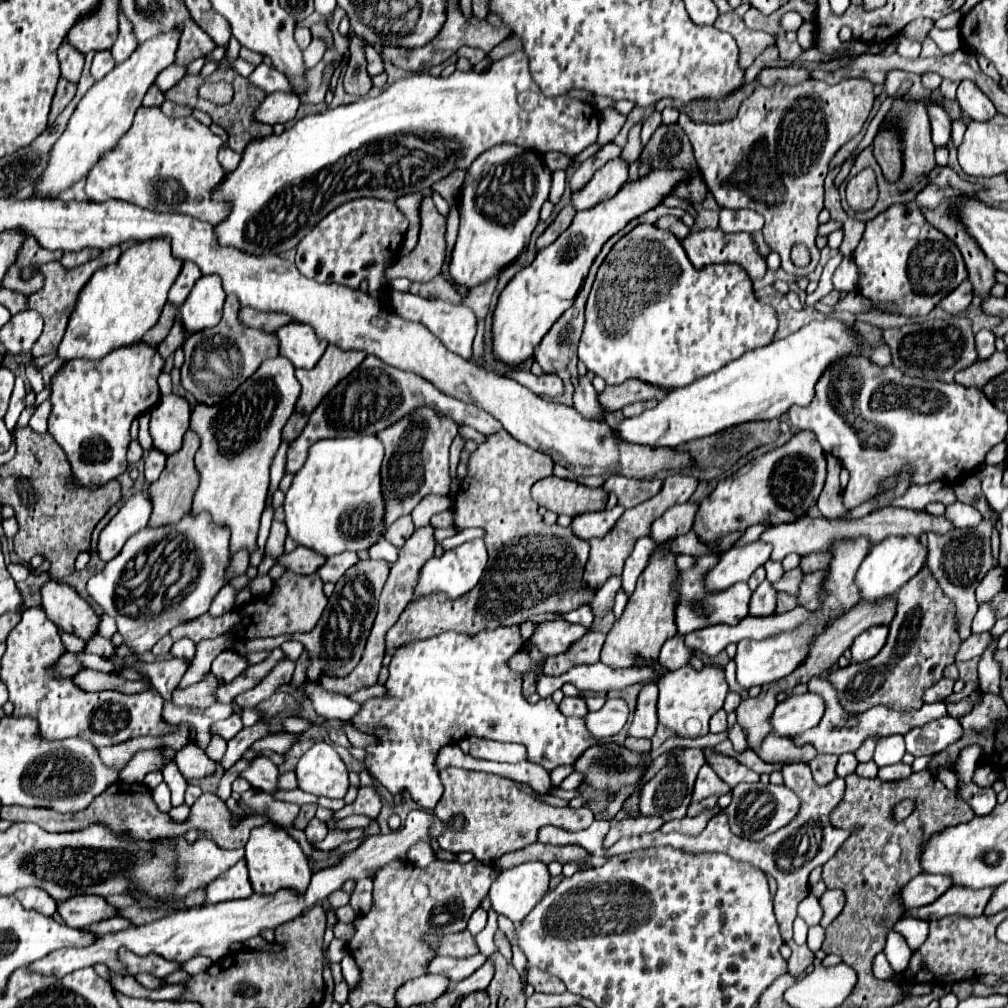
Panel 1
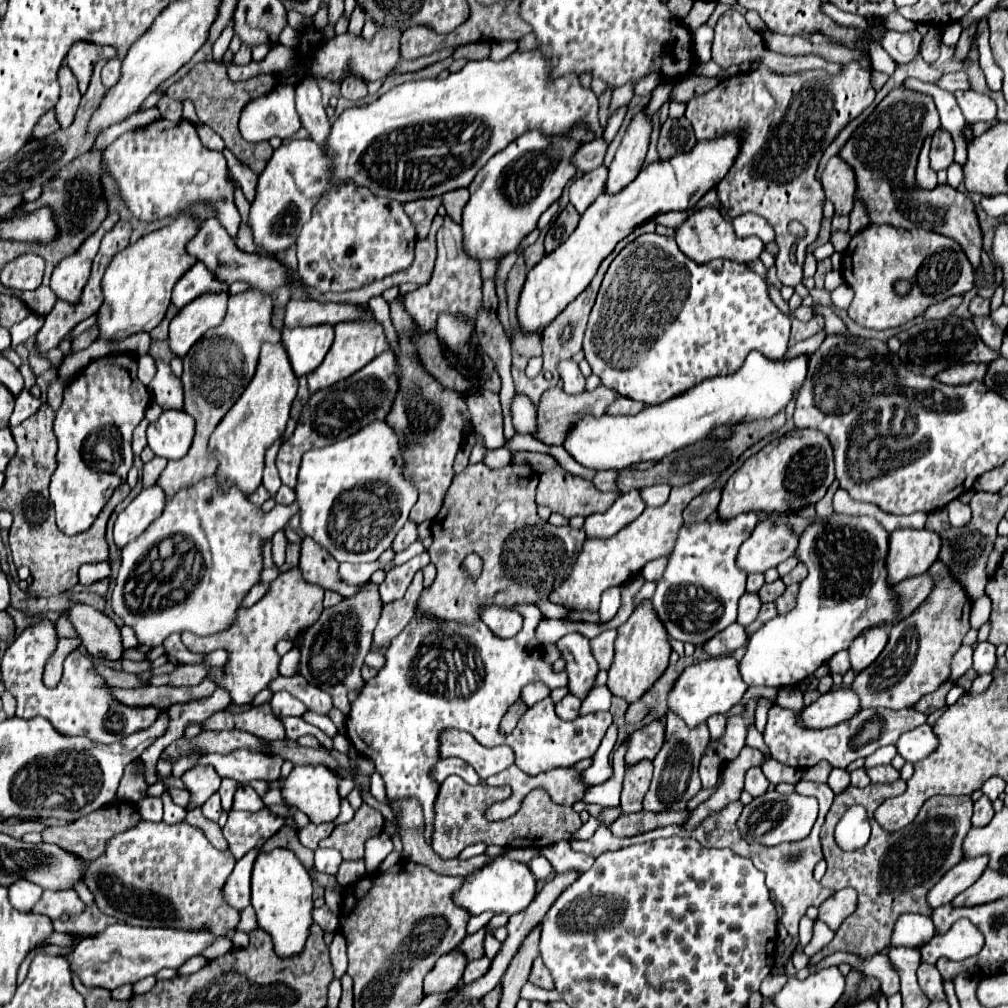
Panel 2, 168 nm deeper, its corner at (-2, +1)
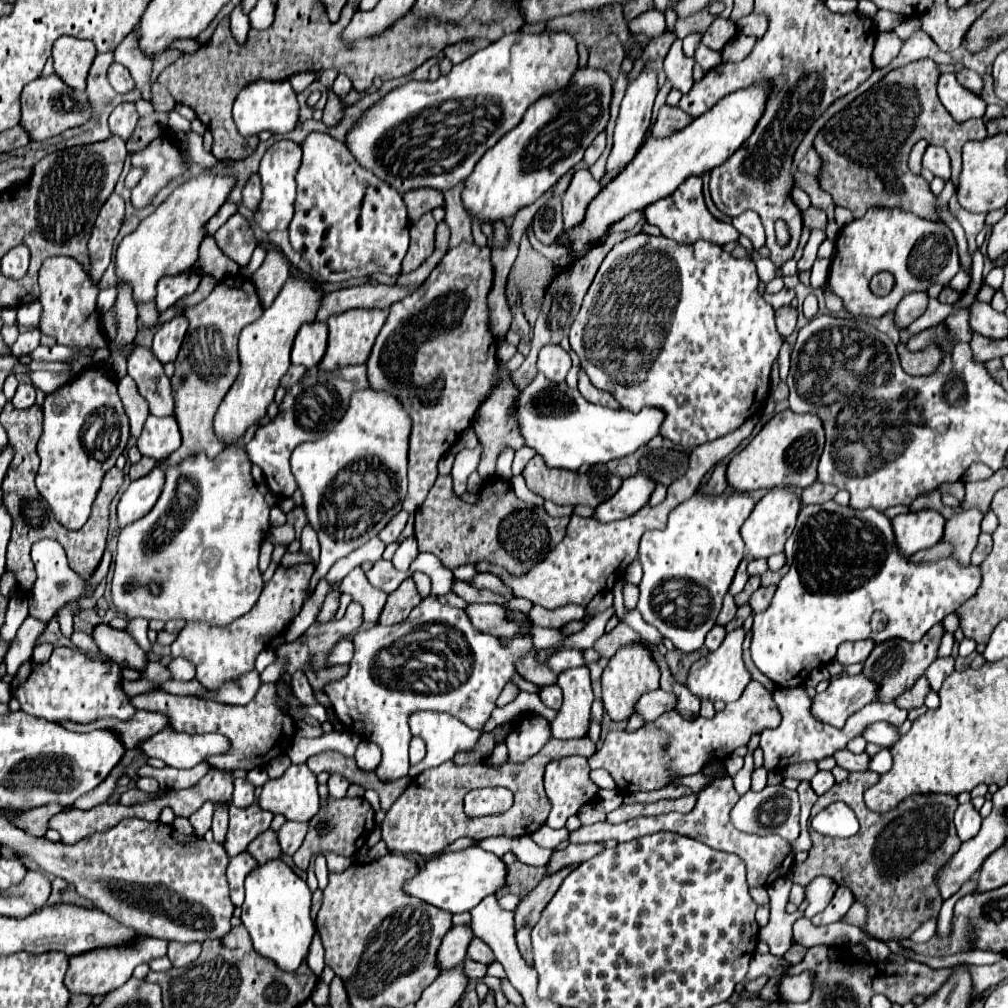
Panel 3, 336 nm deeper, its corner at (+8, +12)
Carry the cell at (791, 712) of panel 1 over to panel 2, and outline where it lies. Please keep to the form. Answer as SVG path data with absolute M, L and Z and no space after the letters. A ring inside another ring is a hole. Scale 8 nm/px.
M838 688L820 696L800 714L800 724L808 728L828 728L846 722L860 710L860 698L852 688Z

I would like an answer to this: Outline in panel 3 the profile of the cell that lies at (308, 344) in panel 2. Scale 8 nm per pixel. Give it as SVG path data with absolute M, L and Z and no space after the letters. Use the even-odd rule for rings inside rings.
M322 321L304 323L292 345L292 365L304 365L306 369L316 367L318 359L322 359L326 351L328 325Z

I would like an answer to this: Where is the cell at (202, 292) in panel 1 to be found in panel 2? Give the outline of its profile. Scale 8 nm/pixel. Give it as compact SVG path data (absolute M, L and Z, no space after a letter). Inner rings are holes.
M206 294L186 304L170 322L170 352L184 358L208 328L216 328L224 320L226 302L228 294Z

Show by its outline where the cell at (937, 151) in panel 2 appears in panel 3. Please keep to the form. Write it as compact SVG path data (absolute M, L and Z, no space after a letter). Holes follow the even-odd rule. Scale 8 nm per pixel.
M928 145L922 157L922 167L930 169L938 177L944 177L944 181L950 179L950 157L944 147Z

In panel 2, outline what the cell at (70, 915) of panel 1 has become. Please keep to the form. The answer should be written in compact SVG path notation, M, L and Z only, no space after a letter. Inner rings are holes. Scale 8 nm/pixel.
M44 890L40 902L36 902L36 906L30 910L34 914L46 914L48 918L60 918L64 912L72 914L80 914L84 910L84 902L78 898L78 894L74 890L60 890L60 892L52 892L52 890Z

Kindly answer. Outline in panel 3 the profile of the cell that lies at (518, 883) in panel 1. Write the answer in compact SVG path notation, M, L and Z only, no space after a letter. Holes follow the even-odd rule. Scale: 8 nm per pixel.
M474 845L464 851L446 853L424 863L422 871L414 879L410 879L410 883L406 883L406 893L430 905L442 907L446 911L464 913L474 909L486 895L494 895L496 891L504 889L506 877L508 877L506 863L498 855Z

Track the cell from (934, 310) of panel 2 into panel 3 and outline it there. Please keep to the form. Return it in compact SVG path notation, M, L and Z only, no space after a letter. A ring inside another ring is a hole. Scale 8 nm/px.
M926 291L906 295L906 297L900 301L898 309L896 309L896 323L898 323L898 327L904 329L904 327L908 327L914 319L918 319L918 317L926 311L928 301L930 301L930 297L928 297Z

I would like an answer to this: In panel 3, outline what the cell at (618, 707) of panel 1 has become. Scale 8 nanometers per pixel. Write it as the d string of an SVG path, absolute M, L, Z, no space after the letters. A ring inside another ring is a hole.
M654 689L654 691L644 693L636 701L634 715L640 715L644 721L654 721L654 719L658 719L658 715L668 711L668 705L670 705L670 709L674 709L676 697L672 693L662 691L662 689Z

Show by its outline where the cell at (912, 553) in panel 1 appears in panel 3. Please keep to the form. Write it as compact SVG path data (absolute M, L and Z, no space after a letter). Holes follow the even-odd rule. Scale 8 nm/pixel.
M918 511L896 515L892 519L896 547L902 555L910 557L922 549L936 545L942 539L944 517L938 511Z

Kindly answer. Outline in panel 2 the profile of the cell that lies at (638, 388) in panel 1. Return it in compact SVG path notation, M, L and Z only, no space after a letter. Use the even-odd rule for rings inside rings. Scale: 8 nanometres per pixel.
M554 386L554 388L550 388L550 390L546 390L544 394L542 394L542 398L540 398L540 402L536 404L536 434L534 434L534 438L536 440L540 440L542 444L546 444L546 446L560 446L562 442L564 442L564 438L566 438L566 432L570 430L570 426L578 420L578 418L582 418L582 416L586 416L586 414L592 414L592 416L602 416L604 414L604 410L606 410L606 406L610 404L610 402L614 402L616 398L620 398L614 390L610 390L610 388L606 388L606 386L596 386L592 392L582 392L582 394L572 394L572 396L568 396L560 386Z

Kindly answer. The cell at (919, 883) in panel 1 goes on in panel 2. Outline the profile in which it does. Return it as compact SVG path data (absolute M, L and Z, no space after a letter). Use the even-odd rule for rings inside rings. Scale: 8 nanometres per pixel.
M966 858L960 864L956 864L954 868L950 868L942 880L928 892L928 904L932 908L938 908L942 904L952 902L952 898L956 898L960 892L964 892L968 886L972 886L972 882L976 882L976 878L980 878L980 874L986 870L988 866L988 858Z

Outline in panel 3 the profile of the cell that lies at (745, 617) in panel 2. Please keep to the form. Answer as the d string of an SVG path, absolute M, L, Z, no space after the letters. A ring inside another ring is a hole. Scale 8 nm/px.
M726 593L722 611L720 611L720 615L718 615L718 623L720 623L720 625L726 625L728 621L732 621L734 615L736 615L736 609L738 609L738 607L736 607L736 603L734 603L734 595Z

